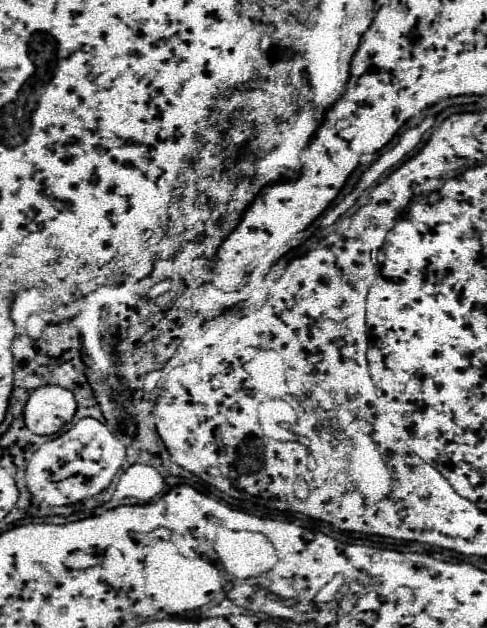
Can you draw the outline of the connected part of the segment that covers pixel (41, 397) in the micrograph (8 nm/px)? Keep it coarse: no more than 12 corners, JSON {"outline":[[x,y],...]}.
{"outline":[[40,386],[24,406],[34,434],[54,434],[74,418],[72,392]]}

